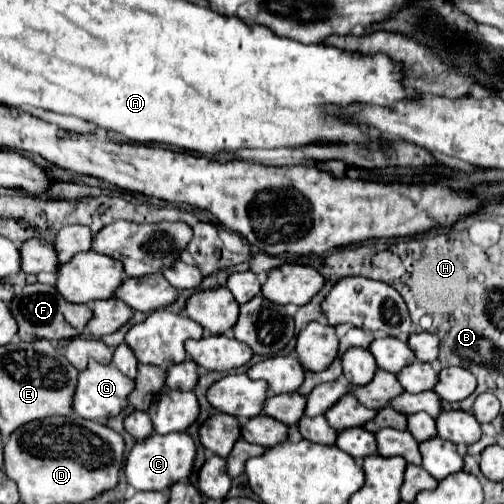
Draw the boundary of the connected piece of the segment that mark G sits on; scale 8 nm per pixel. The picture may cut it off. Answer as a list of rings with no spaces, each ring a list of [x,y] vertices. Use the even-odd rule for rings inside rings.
[[[90,362],[90,366],[80,372],[74,412],[96,422],[118,416],[134,386],[134,380],[124,376],[116,366]]]

